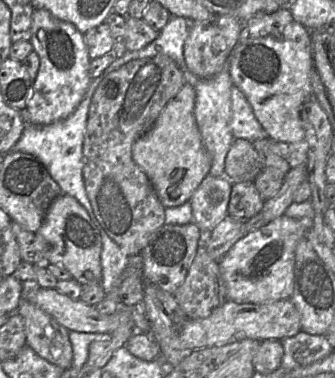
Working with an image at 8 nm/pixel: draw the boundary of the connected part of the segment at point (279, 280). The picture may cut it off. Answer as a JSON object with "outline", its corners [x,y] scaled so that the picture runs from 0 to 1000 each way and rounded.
{"outline":[[[848,566],[713,632],[654,690],[675,794],[761,804],[866,791],[878,770],[884,651],[931,598],[931,577],[881,579]]]}

